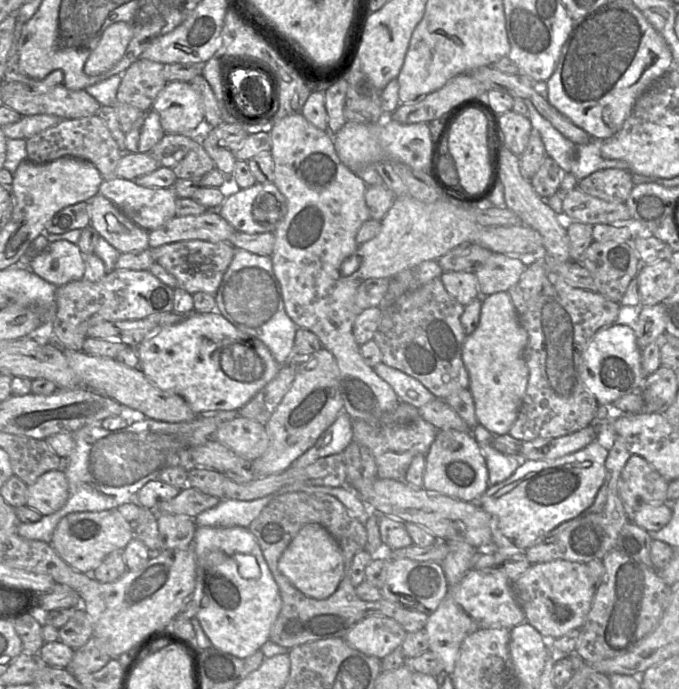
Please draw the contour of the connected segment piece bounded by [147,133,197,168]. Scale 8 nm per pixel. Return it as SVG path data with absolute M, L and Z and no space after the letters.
M166 134L147 153L150 153L163 167L174 167L193 147L197 135Z

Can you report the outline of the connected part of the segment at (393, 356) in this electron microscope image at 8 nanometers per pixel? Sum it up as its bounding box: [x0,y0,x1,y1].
[373,277,470,400]

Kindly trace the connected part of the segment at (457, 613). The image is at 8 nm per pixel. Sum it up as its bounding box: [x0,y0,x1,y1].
[425,569,526,671]

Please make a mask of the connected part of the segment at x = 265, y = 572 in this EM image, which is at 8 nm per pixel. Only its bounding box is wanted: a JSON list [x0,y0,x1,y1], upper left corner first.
[190,527,282,658]

